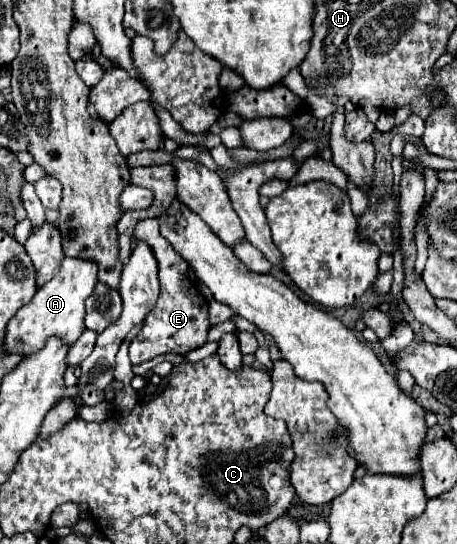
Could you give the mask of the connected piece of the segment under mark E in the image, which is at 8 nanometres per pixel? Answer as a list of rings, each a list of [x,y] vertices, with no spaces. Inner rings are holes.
[[[142,220],[134,228],[134,236],[146,240],[152,246],[152,252],[158,260],[158,278],[160,278],[160,296],[154,310],[146,316],[140,334],[130,342],[130,362],[140,364],[152,360],[160,354],[186,354],[194,348],[200,348],[206,342],[206,334],[210,330],[208,324],[208,302],[198,294],[194,282],[186,276],[188,264],[180,258],[180,254],[166,242],[158,232],[156,220]]]

